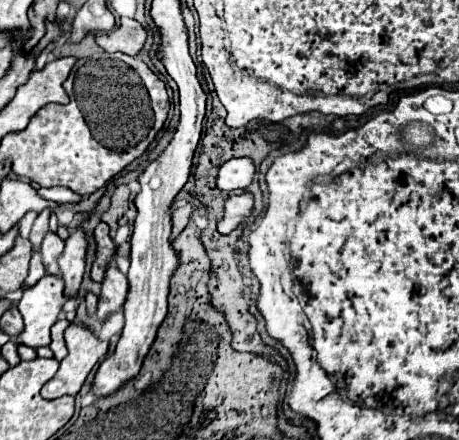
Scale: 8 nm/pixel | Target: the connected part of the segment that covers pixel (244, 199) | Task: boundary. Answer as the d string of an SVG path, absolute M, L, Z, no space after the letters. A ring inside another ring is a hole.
M250 191L242 195L230 195L226 201L224 217L218 221L218 231L220 233L234 231L242 221L246 221L252 215L252 209L254 209L254 195Z

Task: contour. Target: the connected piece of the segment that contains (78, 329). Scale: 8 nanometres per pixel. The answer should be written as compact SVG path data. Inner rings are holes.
M72 323L66 329L64 339L68 355L62 359L58 373L42 387L44 399L76 395L92 367L108 355L108 343L96 339L94 333L84 325Z

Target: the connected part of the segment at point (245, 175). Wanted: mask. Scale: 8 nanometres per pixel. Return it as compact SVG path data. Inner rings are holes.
M236 157L236 159L226 161L220 167L216 185L226 193L246 189L252 183L254 173L256 173L256 167L254 167L254 161L250 157Z

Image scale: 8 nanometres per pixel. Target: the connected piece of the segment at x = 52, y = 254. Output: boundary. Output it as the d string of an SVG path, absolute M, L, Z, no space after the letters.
M48 231L42 241L42 259L44 259L46 273L60 275L60 269L56 265L56 253L60 253L60 249L64 249L64 241L54 231Z

